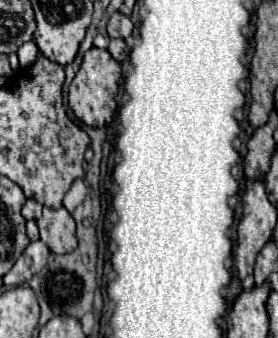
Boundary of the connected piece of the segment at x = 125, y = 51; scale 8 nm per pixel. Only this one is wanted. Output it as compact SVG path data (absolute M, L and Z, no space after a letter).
M111 39L111 41L109 41L109 53L111 53L113 59L123 61L123 59L129 55L129 47L125 45L123 39Z

